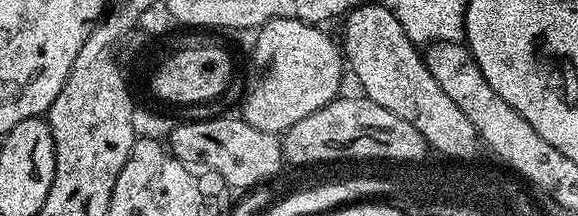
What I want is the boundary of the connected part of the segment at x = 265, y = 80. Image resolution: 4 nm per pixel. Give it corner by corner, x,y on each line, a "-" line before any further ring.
273,17
257,30
258,42
254,45
254,57
262,68
262,78
254,85
254,90
246,97
240,116
256,131
268,131
282,135
300,119
307,119
314,111
320,110
339,96
344,73
344,53
339,42
325,33
325,28
309,25
306,21
297,21
287,17

